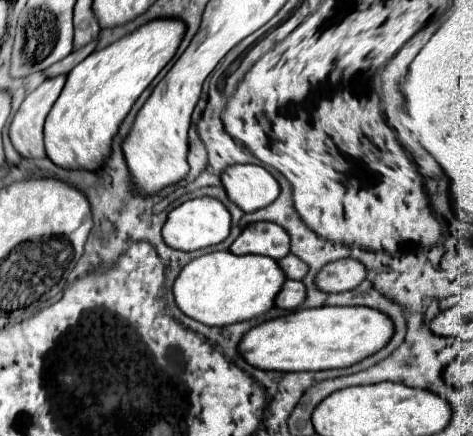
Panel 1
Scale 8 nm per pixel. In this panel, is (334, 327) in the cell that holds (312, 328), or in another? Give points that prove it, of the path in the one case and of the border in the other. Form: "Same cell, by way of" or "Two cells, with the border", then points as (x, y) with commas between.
Same cell, by way of (336, 330)

